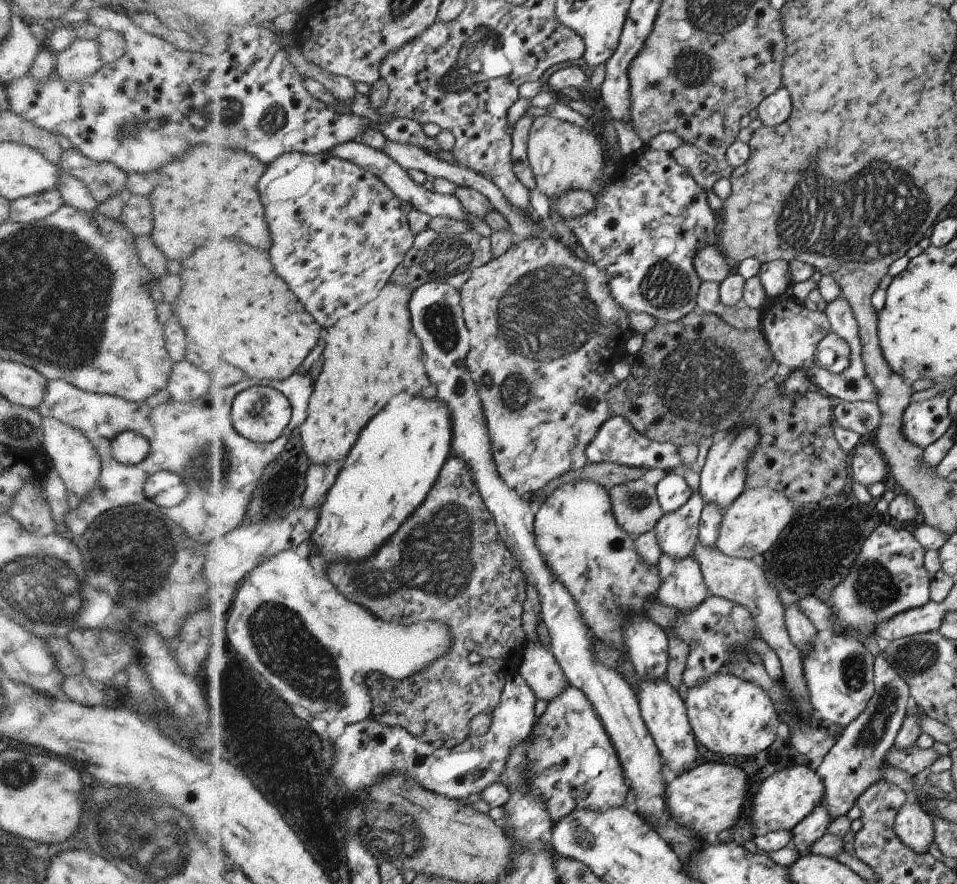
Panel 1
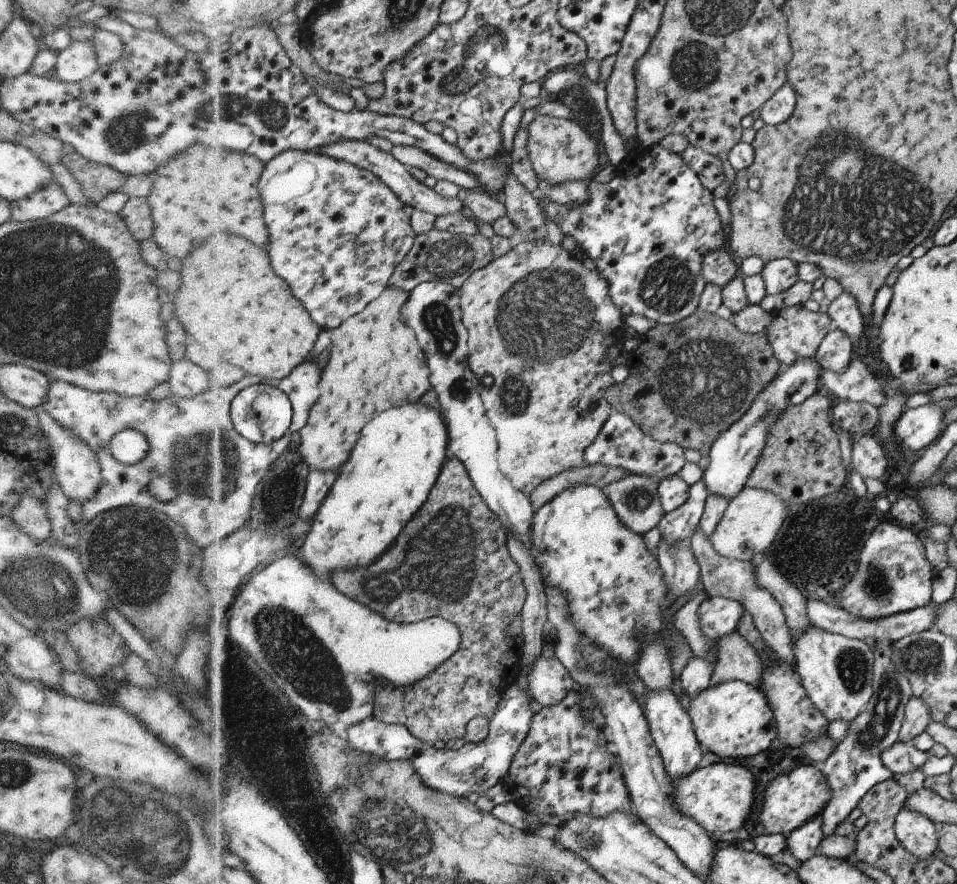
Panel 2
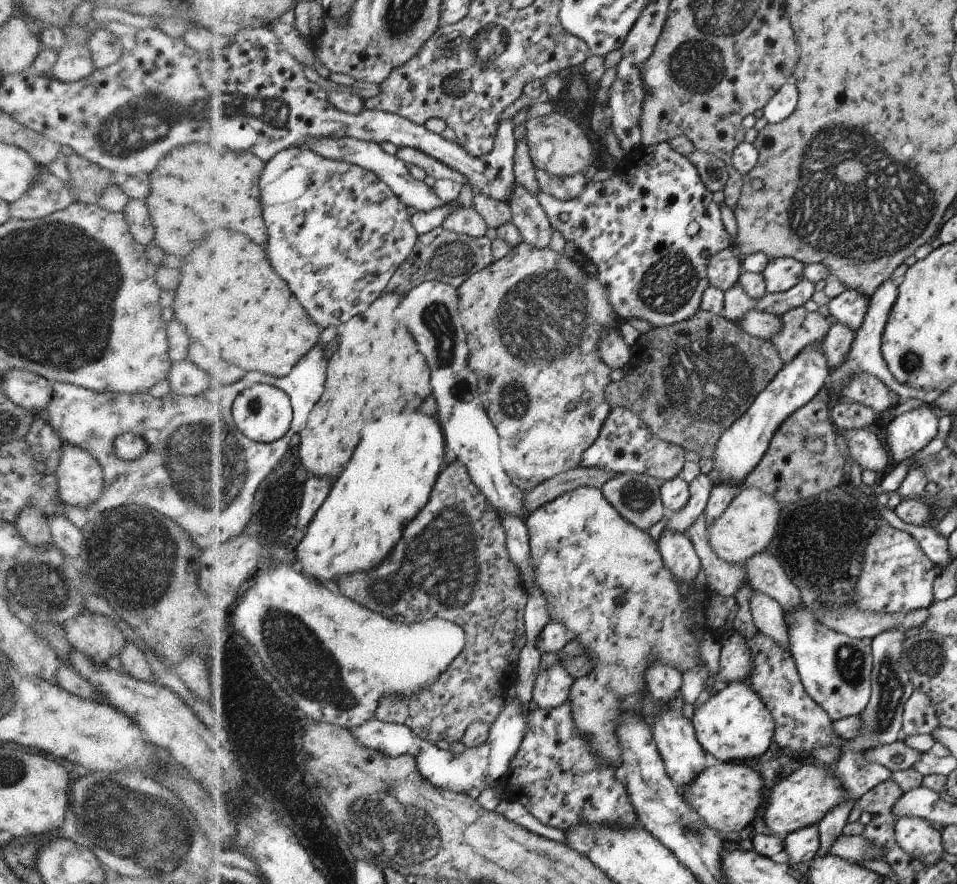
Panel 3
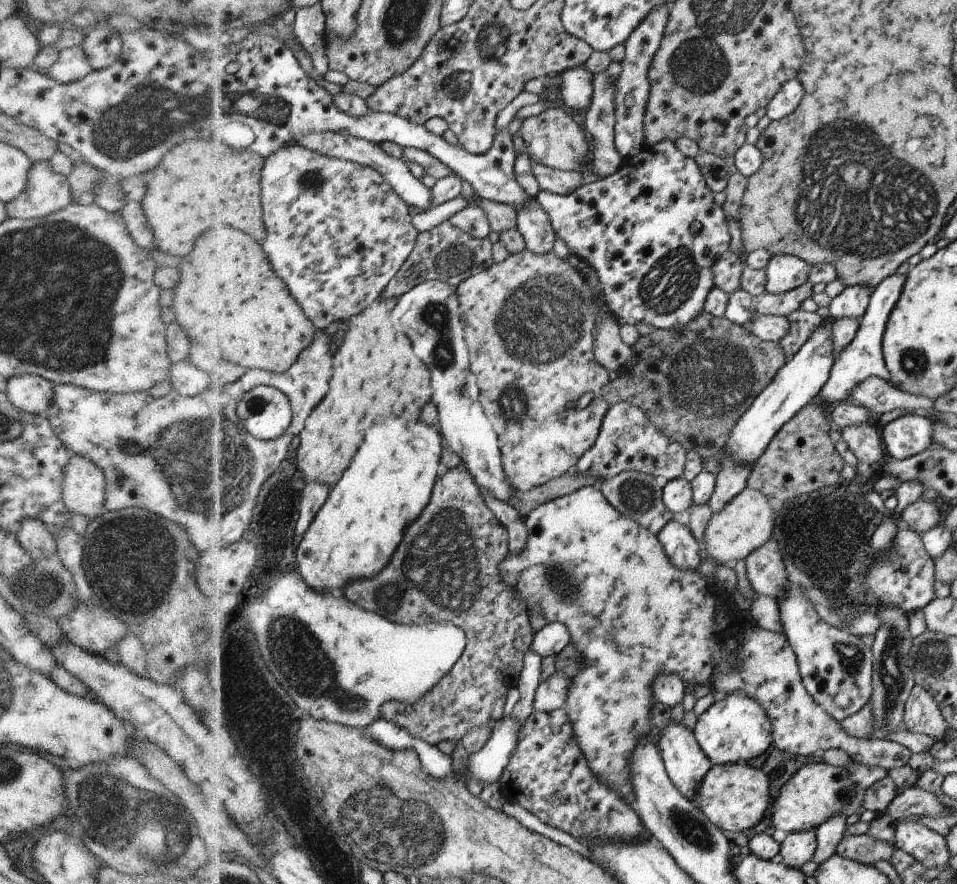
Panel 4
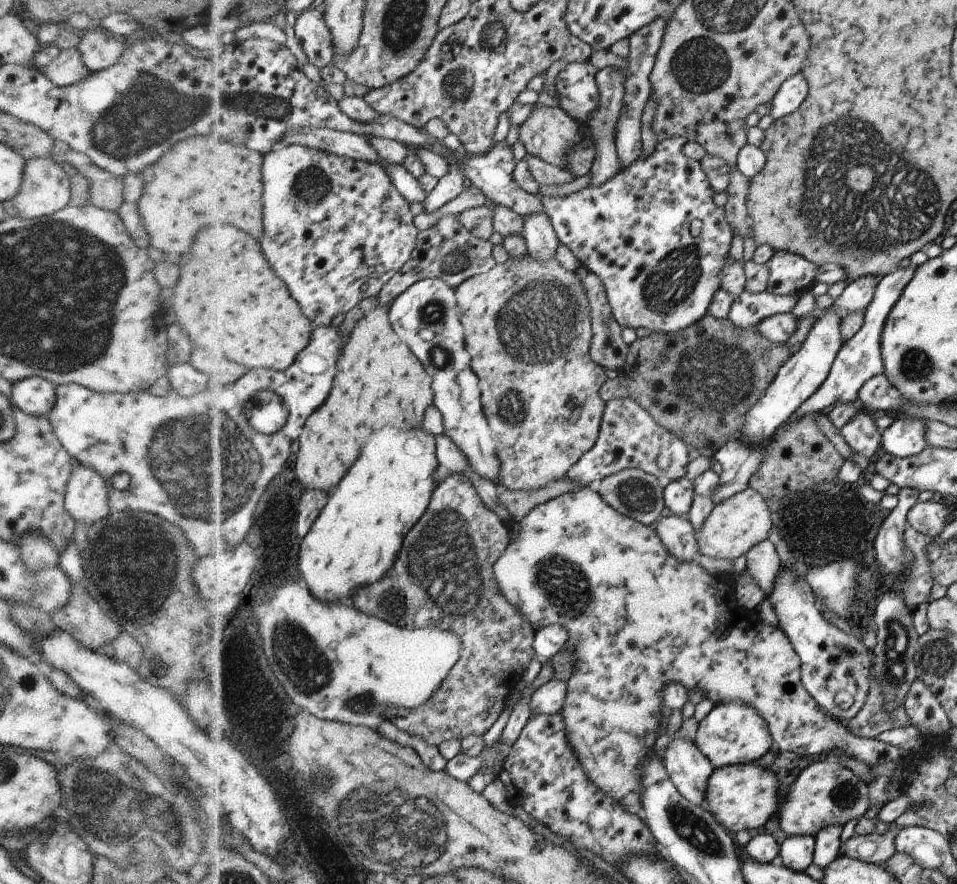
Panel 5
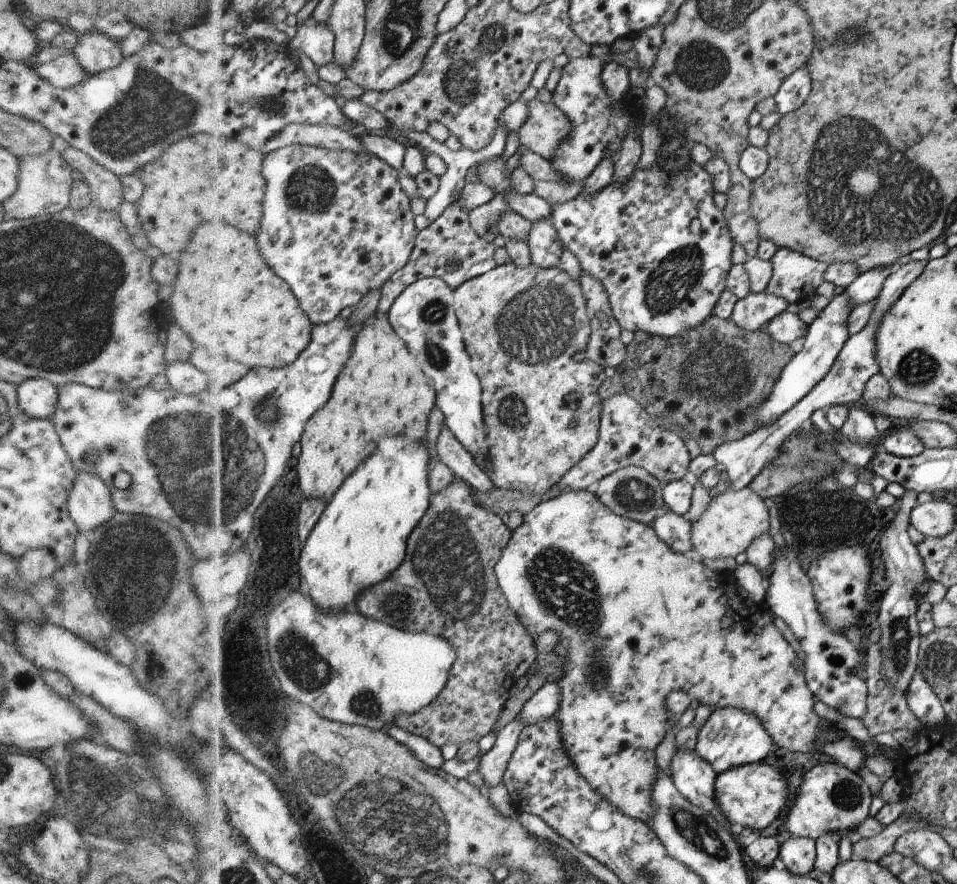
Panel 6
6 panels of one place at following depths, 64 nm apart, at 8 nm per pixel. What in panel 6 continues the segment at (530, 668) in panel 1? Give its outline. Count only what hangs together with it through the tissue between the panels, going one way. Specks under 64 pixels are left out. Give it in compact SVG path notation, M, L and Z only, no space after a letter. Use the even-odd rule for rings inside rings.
M557 682L544 683L524 704L520 718L525 726L534 726L555 716L560 708L562 690Z

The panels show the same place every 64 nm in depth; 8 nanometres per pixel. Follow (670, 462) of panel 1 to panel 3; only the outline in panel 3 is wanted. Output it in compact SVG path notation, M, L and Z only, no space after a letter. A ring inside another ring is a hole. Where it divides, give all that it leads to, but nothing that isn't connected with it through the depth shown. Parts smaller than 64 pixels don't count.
M618 406L611 408L595 444L583 454L579 466L599 468L615 472L617 475L620 473L648 474L654 478L661 478L662 481L670 481L682 472L685 462L684 452L683 446L656 438L651 431L651 426L643 422L640 414L633 413L624 406Z

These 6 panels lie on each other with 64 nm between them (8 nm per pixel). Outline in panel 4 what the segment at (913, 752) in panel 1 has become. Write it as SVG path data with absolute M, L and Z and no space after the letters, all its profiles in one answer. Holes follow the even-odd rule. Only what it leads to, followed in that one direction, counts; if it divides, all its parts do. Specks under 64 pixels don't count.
M592 485L579 488L569 495L562 495L555 498L550 502L540 504L538 508L534 508L528 513L528 516L520 518L520 514L512 508L508 503L500 502L494 498L494 494L488 490L488 488L482 488L484 502L491 507L492 512L496 515L496 518L507 528L508 535L510 536L510 553L506 560L499 565L500 578L503 578L504 584L514 590L514 594L518 594L522 598L522 602L527 606L527 614L531 620L532 630L538 632L540 628L544 628L546 623L561 622L568 627L570 633L570 643L574 644L574 648L582 655L583 662L580 666L580 671L574 678L571 679L568 696L565 702L564 709L568 713L568 718L571 719L572 732L576 742L579 742L580 750L583 750L584 758L587 758L588 768L598 776L600 782L608 784L614 792L618 792L620 796L623 796L622 800L629 803L632 802L632 794L635 790L635 786L632 783L630 775L630 765L632 764L632 757L635 756L636 749L639 748L640 742L649 737L650 732L650 706L652 706L652 692L655 692L655 682L659 680L660 674L676 674L685 686L693 688L696 684L701 686L707 686L708 690L715 693L715 700L726 698L728 694L747 694L756 702L763 706L763 709L767 711L768 718L771 718L771 722L774 724L772 729L772 738L775 738L773 744L776 748L796 754L798 756L814 756L821 752L829 751L830 749L842 749L846 754L849 754L849 758L852 758L856 763L860 765L879 766L880 768L892 769L900 768L900 766L906 766L913 752L910 752L908 748L900 746L895 742L887 741L880 738L854 738L843 728L843 724L834 720L832 715L826 714L827 710L822 710L823 706L818 706L816 702L812 704L811 693L807 690L807 687L800 682L800 670L798 656L795 654L794 648L791 644L788 644L786 635L783 632L775 632L767 630L766 628L758 628L758 644L756 646L748 646L746 644L746 636L750 636L754 630L749 628L740 636L739 634L733 638L736 638L738 642L738 650L732 650L736 652L738 656L732 656L730 652L724 652L724 644L720 644L718 648L718 642L716 642L716 604L722 609L722 598L718 600L716 598L716 592L714 592L714 586L706 584L705 574L700 574L698 570L683 570L678 566L675 566L668 558L667 553L664 552L663 544L660 542L659 537L651 531L648 527L640 526L638 522L634 522L633 519L627 515L622 514L619 510L607 501L607 497L603 494L603 491L596 490Z

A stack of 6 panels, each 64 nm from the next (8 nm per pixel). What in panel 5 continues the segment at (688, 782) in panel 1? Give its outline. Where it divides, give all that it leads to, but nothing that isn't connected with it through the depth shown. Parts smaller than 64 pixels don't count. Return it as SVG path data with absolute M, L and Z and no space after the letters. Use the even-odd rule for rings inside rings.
M753 763L717 768L708 778L706 800L703 806L719 820L728 830L737 833L740 830L756 830L776 812L776 794L778 782L768 768Z

